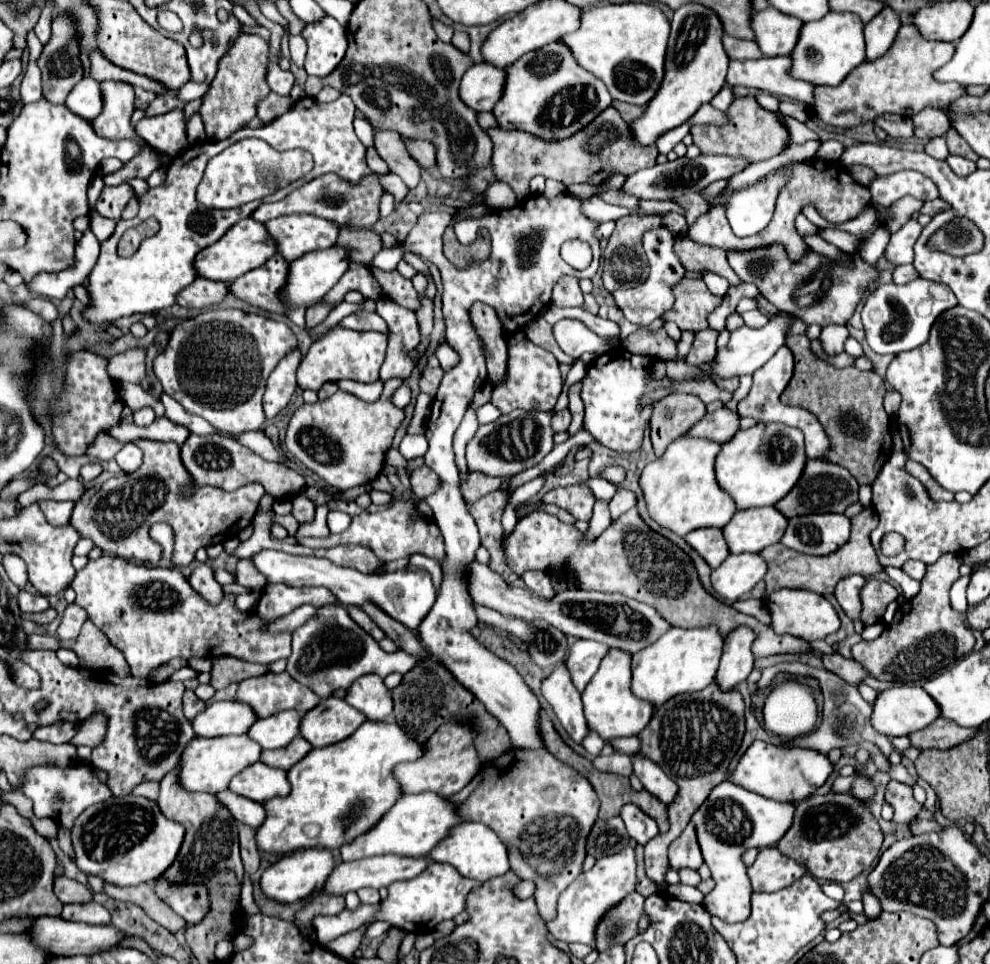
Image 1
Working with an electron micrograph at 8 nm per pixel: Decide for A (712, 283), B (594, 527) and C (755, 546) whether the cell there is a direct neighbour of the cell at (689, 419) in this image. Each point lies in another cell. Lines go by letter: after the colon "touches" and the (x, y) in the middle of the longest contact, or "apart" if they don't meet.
A: apart
B: apart
C: apart

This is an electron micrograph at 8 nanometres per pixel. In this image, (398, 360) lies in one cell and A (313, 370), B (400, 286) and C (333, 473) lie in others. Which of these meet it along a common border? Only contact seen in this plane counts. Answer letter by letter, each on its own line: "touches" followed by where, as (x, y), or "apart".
A: touches (384, 356)
B: touches (398, 303)
C: touches (394, 377)

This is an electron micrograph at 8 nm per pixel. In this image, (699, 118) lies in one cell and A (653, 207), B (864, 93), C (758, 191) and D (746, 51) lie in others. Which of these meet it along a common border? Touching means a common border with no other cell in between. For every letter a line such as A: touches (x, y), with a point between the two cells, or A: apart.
A: apart
B: apart
C: apart
D: apart

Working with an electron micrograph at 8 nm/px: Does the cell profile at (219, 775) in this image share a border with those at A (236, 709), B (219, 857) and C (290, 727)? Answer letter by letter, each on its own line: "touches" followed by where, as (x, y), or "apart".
A: touches (221, 736)
B: touches (186, 789)
C: touches (256, 741)

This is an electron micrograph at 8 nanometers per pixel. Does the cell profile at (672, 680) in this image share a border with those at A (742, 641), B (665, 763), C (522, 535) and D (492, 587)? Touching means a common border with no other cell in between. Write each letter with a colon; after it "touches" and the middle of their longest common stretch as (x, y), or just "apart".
A: touches (719, 659)
B: touches (684, 692)
C: touches (700, 627)
D: touches (653, 642)

